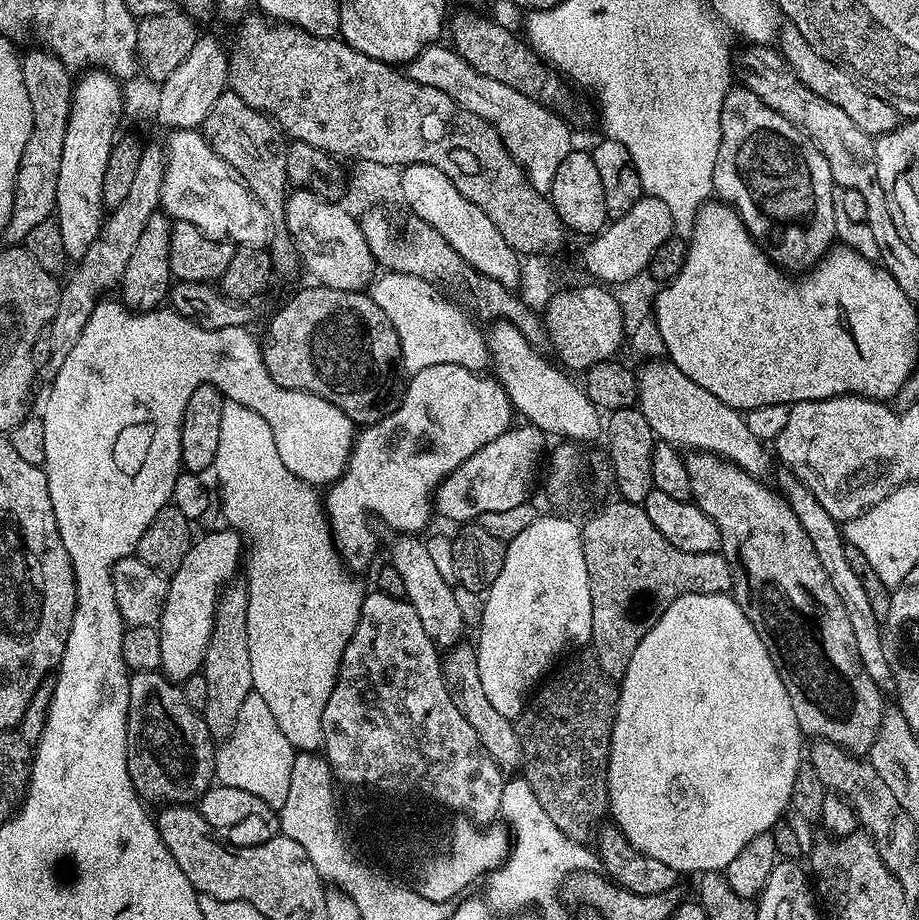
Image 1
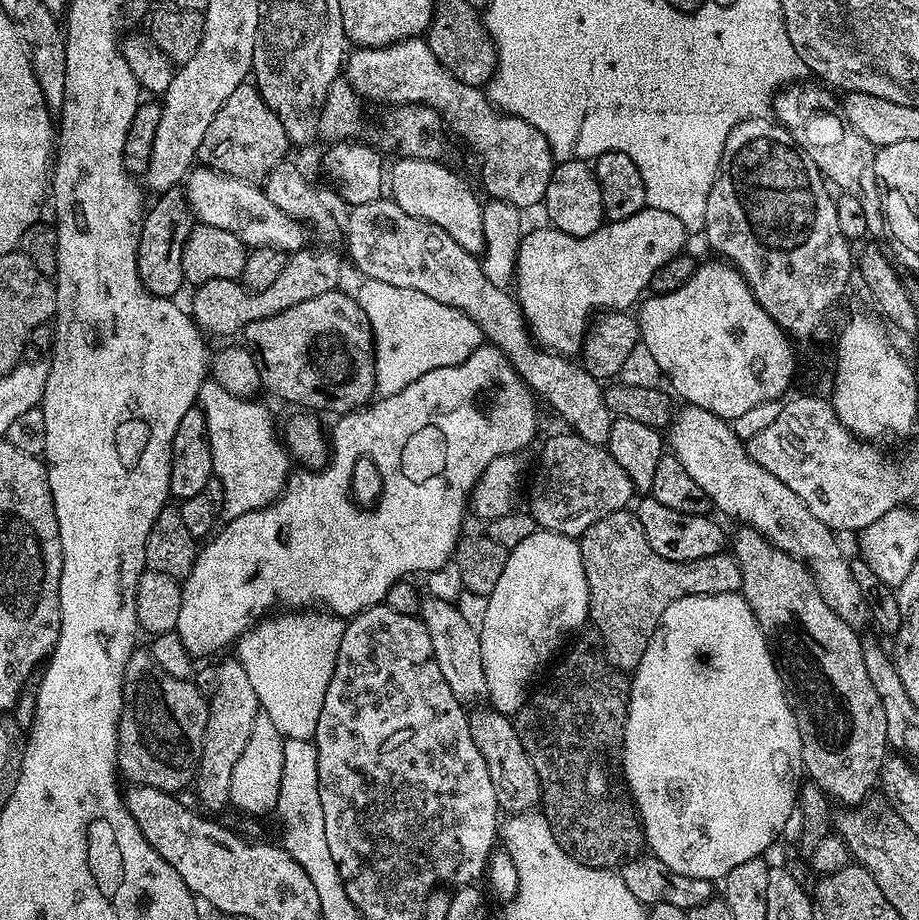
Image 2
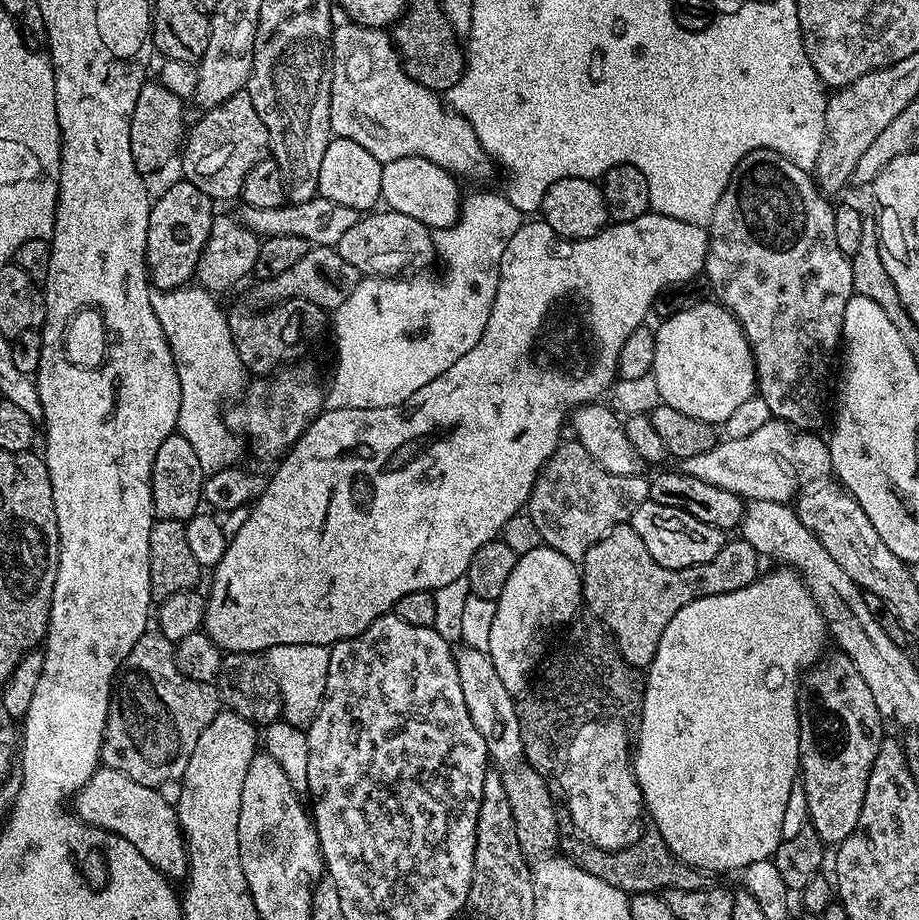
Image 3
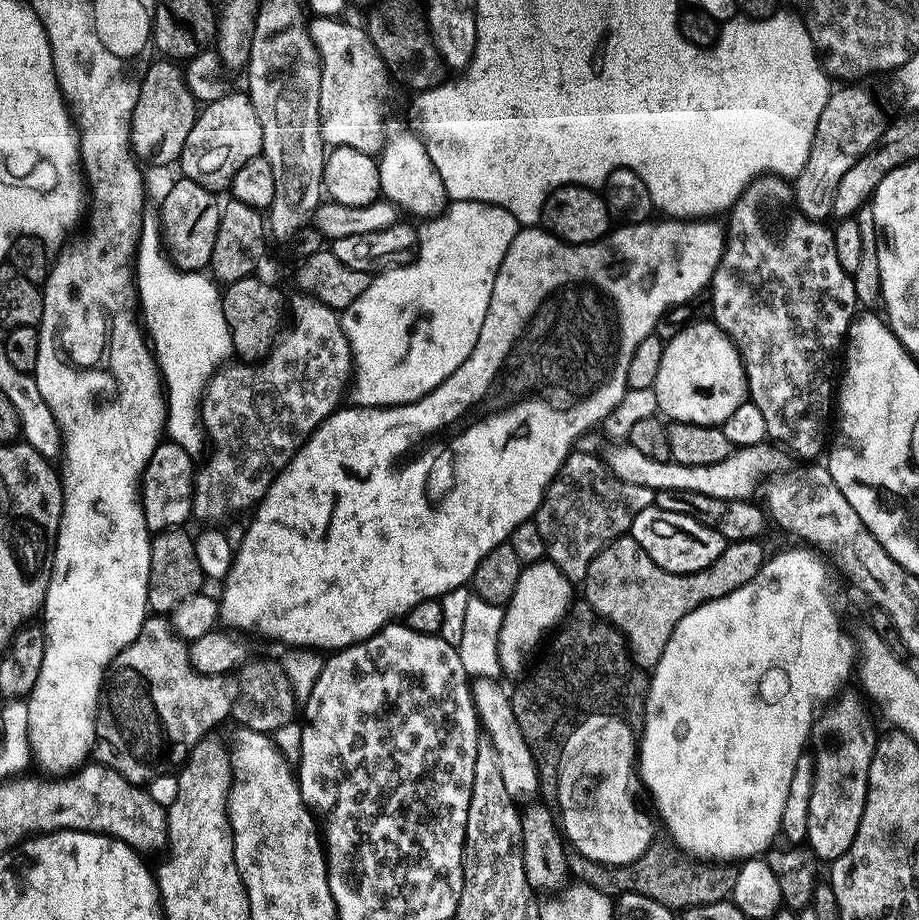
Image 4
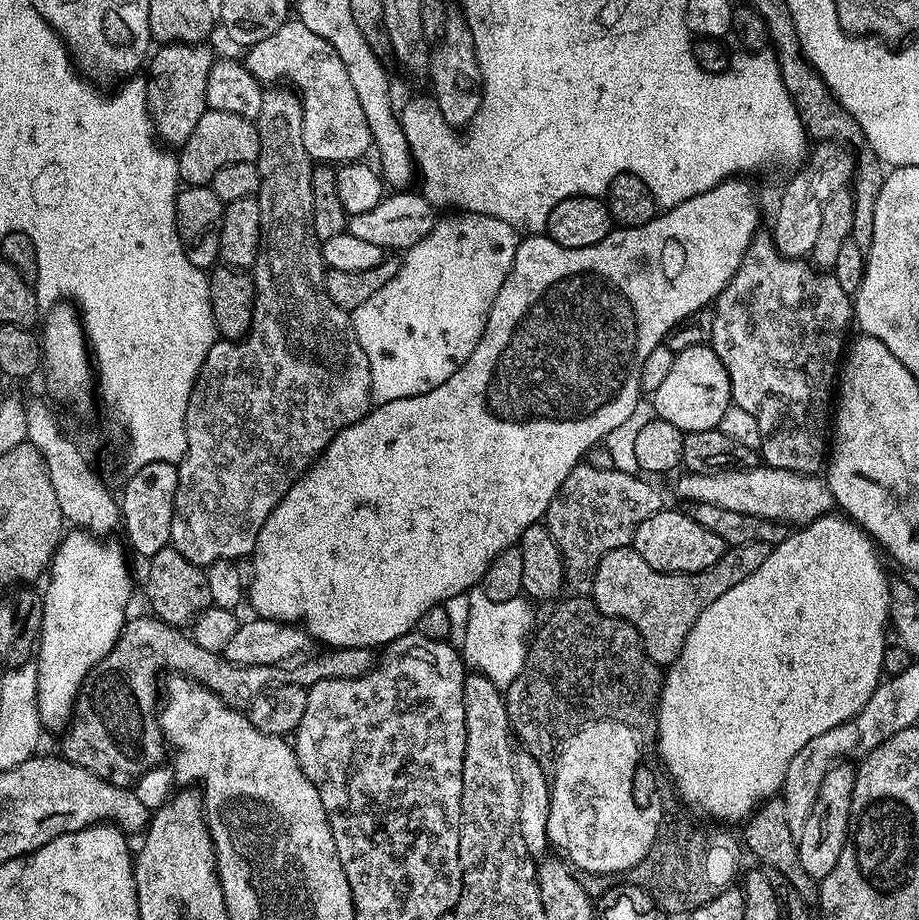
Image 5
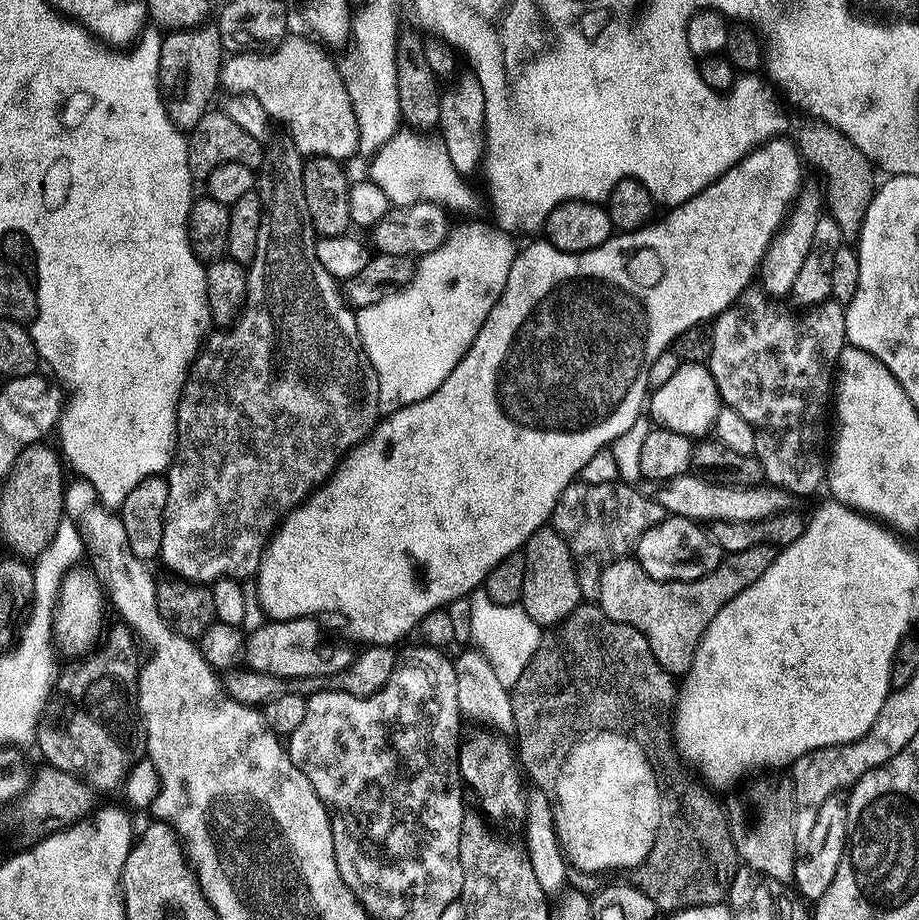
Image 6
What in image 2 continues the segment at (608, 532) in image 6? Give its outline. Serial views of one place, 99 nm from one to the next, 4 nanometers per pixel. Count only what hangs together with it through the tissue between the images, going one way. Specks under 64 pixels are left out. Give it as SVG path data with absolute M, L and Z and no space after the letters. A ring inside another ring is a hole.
M571 430L563 431L550 437L540 448L540 461L537 462L536 473L532 476L532 489L528 492L526 508L543 531L578 538L586 529L594 526L598 518L606 518L606 514L611 512L625 511L633 503L634 489L630 478L626 478L626 470L622 470L622 466L614 462L607 447L586 442L586 438Z

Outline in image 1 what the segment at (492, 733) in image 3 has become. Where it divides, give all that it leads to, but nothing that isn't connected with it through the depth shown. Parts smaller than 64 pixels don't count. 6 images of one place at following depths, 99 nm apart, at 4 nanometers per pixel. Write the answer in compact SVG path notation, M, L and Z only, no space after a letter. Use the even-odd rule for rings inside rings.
M400 534L395 537L397 540L392 544L392 560L390 567L398 570L402 582L406 586L404 599L422 618L422 630L432 639L437 649L447 650L456 647L465 639L466 629L464 619L454 603L454 587L444 577L442 569L436 565L432 552L420 541L421 537L416 534Z

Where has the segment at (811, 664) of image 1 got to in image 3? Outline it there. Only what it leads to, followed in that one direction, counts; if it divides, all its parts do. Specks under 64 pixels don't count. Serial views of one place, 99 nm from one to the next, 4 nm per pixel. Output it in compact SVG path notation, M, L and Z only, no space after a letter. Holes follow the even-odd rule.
M840 650L834 652L833 656L825 655L819 661L818 666L809 667L803 673L802 687L798 692L798 707L800 709L800 770L798 776L802 781L802 787L806 794L810 827L818 834L818 838L822 838L825 846L839 846L846 838L850 838L854 826L858 826L858 814L862 814L862 798L866 798L866 782L870 778L870 770L874 766L874 758L878 758L880 744L886 739L886 732L884 732L886 721L881 716L878 706L874 702L874 694L870 694L870 686L866 686L862 674L858 674L858 666L854 666L854 662L848 656L845 656Z

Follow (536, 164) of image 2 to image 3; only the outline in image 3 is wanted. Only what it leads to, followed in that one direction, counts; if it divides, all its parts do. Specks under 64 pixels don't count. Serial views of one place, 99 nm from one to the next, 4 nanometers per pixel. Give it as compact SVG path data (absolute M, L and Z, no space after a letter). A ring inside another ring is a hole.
M343 23L333 27L330 41L330 126L333 137L341 136L350 138L350 142L358 142L358 146L370 150L370 154L374 154L382 165L398 158L421 156L460 178L473 176L480 180L490 175L494 169L493 161L478 142L468 119L449 107L432 89L410 78L393 37L382 28L363 28L361 24Z

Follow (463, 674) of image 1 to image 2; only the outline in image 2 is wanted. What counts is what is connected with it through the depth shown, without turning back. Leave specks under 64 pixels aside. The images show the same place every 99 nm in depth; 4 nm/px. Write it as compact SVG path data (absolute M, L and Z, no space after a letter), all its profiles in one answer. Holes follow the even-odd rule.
M491 706L485 707L484 711L475 708L473 707L468 712L470 734L474 738L474 746L478 746L482 758L486 758L486 770L490 770L490 782L494 782L494 794L497 802L500 803L501 809L508 814L533 811L540 804L540 783L538 774L534 770L534 762L530 762L530 754L526 754L526 746L522 746L522 738L518 738L515 723Z

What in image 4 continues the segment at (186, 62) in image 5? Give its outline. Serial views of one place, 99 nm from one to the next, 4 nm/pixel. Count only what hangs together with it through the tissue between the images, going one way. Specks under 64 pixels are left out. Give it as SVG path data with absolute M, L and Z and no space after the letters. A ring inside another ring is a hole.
M156 58L149 63L138 90L138 102L132 111L130 121L130 149L137 161L145 160L148 164L172 164L179 161L182 146L186 146L186 137L194 126L198 115L198 102L188 89L186 72L177 61L171 58Z

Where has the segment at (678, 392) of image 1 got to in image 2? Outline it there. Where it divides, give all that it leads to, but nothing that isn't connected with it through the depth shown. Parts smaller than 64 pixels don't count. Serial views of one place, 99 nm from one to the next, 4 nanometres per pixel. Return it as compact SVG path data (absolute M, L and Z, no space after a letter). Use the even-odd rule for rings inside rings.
M685 405L683 410L684 422L675 421L667 429L666 440L670 445L671 453L685 467L686 474L689 474L690 478L694 479L694 482L698 483L702 490L705 490L713 507L718 512L720 510L722 513L740 520L739 523L762 533L776 549L790 553L796 560L804 562L815 585L818 586L822 598L826 598L826 604L851 628L863 629L862 626L864 624L866 626L868 622L869 610L865 606L865 600L858 589L858 584L853 580L851 565L847 558L845 560L841 548L838 547L836 542L838 538L833 529L818 521L818 518L810 513L806 504L802 502L798 494L794 493L794 490L775 478L774 474L770 474L765 467L758 466L749 457L747 445L737 438L737 434L731 428L729 421L722 419L712 411L702 410L701 407Z

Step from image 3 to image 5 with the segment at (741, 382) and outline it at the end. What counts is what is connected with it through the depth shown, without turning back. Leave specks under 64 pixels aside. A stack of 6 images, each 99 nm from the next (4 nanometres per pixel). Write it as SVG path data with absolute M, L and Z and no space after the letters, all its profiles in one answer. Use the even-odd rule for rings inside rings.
M703 344L690 346L690 350L682 350L675 355L670 374L650 396L657 417L678 426L685 434L719 428L722 414L732 403L732 391L730 378L718 354L708 344Z

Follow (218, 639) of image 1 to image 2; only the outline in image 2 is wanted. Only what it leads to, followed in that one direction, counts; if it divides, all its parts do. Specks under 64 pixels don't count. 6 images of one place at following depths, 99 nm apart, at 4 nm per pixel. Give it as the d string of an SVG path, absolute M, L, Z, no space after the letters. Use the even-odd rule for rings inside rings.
M229 658L215 665L216 686L208 700L206 734L202 738L200 765L196 771L194 789L196 796L208 808L228 808L230 801L230 774L234 774L234 762L242 755L246 742L250 742L250 729L254 718L261 715L258 694L250 686L246 670L242 670L239 660Z

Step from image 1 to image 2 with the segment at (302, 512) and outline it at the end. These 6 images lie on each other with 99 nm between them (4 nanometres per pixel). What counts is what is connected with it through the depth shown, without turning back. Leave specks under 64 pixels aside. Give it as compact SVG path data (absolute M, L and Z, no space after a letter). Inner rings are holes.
M205 379L200 387L198 407L204 413L208 437L210 438L210 450L212 451L212 475L218 481L224 491L224 505L219 505L219 515L228 520L238 518L250 510L267 508L280 497L284 491L284 483L290 475L290 456L278 435L278 428L272 425L272 416L264 404L259 404L259 399L237 396L235 391L219 384L216 379ZM290 614L280 616L277 620L261 619L252 625L234 645L235 659L239 660L242 670L258 694L263 715L278 726L280 735L285 740L302 738L312 740L318 726L318 714L322 714L322 702L326 702L326 686L334 674L334 662L338 662L338 646L342 646L342 634L345 621L331 614Z

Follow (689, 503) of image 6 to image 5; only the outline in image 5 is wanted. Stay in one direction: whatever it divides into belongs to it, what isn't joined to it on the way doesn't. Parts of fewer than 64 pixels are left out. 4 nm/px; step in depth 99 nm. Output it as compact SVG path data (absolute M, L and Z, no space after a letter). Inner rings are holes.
M757 466L718 474L685 471L683 475L675 477L676 492L687 502L710 502L710 506L723 506L726 510L738 510L738 514L754 514L767 520L779 520L789 526L809 524L820 516L829 515L834 508L827 479L816 474Z

